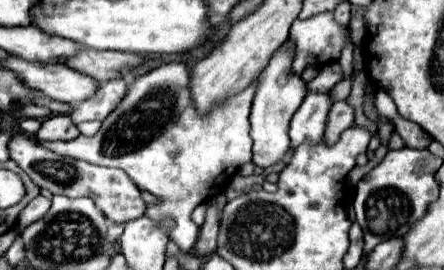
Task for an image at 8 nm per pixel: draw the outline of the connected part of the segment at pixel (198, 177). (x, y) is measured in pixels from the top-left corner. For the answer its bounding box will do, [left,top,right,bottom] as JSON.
[42,62,258,254]

